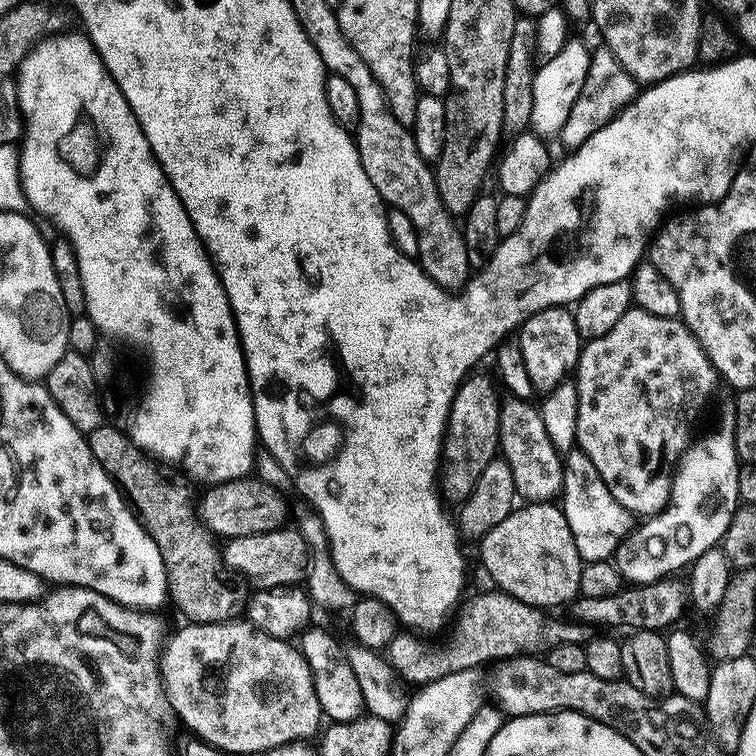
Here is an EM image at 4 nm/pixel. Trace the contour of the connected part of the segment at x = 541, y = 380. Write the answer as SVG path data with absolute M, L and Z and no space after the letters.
M567 307L543 308L525 320L518 329L518 343L533 389L546 394L575 369L580 362L582 337L576 329L575 315Z

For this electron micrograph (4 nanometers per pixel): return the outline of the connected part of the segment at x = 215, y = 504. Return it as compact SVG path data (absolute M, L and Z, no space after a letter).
M251 480L213 484L205 487L201 496L199 493L194 504L196 514L200 523L209 532L217 537L231 538L274 532L277 528L285 527L284 515L288 512L288 504L284 501L283 494L272 484L263 484L260 480Z

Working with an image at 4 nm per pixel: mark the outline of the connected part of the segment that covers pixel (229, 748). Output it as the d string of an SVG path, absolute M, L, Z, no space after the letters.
M223 620L220 624L194 624L188 622L183 625L185 628L180 628L173 636L171 633L167 637L166 643L163 645L163 648L165 647L164 656L160 658L158 666L158 677L159 683L162 685L163 699L164 696L168 699L169 706L180 715L181 722L192 731L189 733L195 734L205 744L212 744L215 748L222 749L226 754L232 754L232 752L256 752L256 754L260 754L263 753L265 748L281 743L282 738L312 738L308 737L312 735L315 737L322 728L322 723L320 724L322 713L318 702L318 694L314 690L312 675L303 656L293 645L292 648L288 645L289 641L287 639L266 634L251 622L236 623L232 620Z

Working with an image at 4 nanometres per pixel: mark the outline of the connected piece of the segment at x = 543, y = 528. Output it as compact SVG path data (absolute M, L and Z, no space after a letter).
M528 502L523 506L513 507L512 513L494 530L479 537L480 556L479 563L486 566L490 572L493 585L506 595L520 599L522 603L529 604L539 610L556 608L559 604L575 601L580 596L580 565L582 563L578 554L578 546L574 546L574 534L570 534L570 522L566 522L563 507L556 502Z

